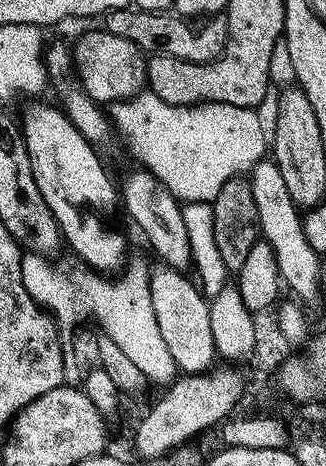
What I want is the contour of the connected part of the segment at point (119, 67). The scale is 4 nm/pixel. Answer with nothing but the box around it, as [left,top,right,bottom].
[72,30,148,106]

